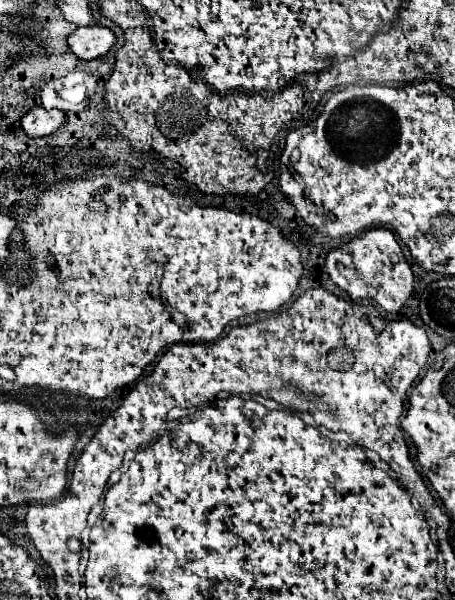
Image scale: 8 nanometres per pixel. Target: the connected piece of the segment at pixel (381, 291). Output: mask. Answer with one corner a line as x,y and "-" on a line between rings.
370,229
360,237
332,249
326,257
326,271
334,285
344,289
352,301
372,299
384,311
398,311
412,293
414,275
390,229

